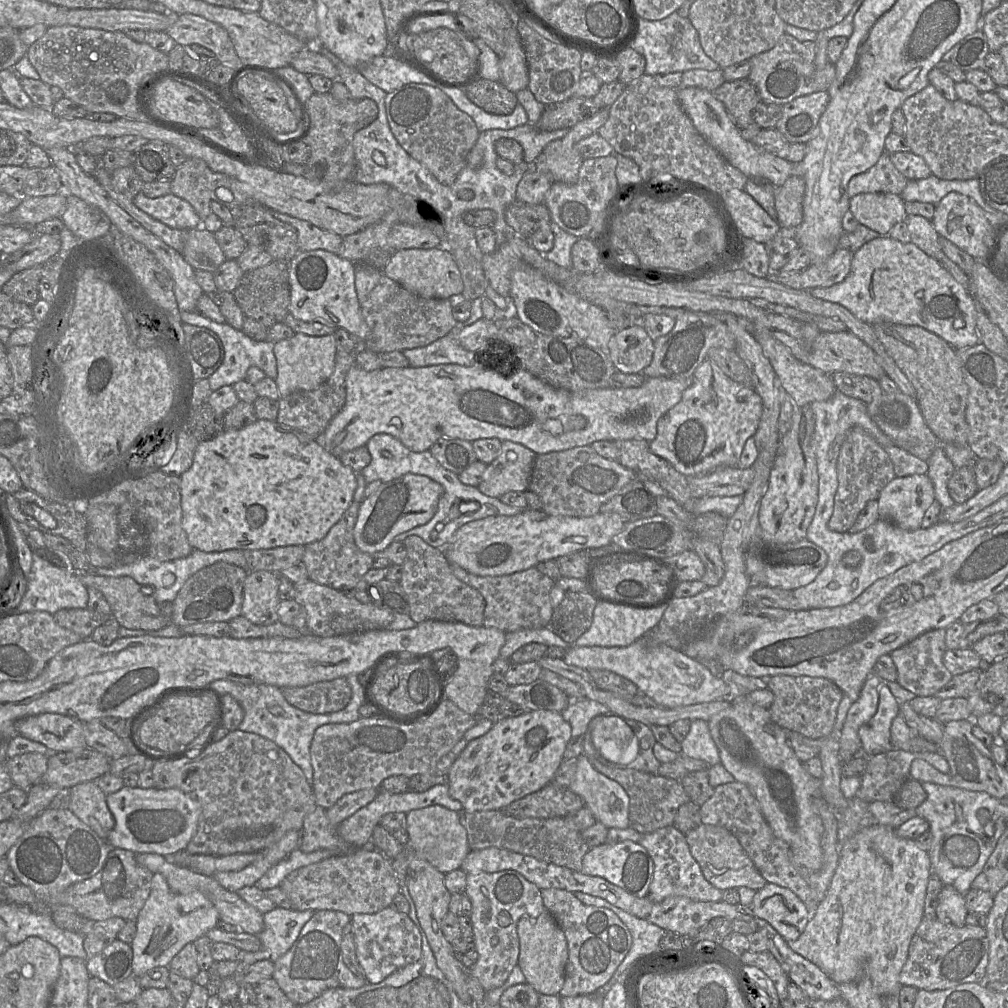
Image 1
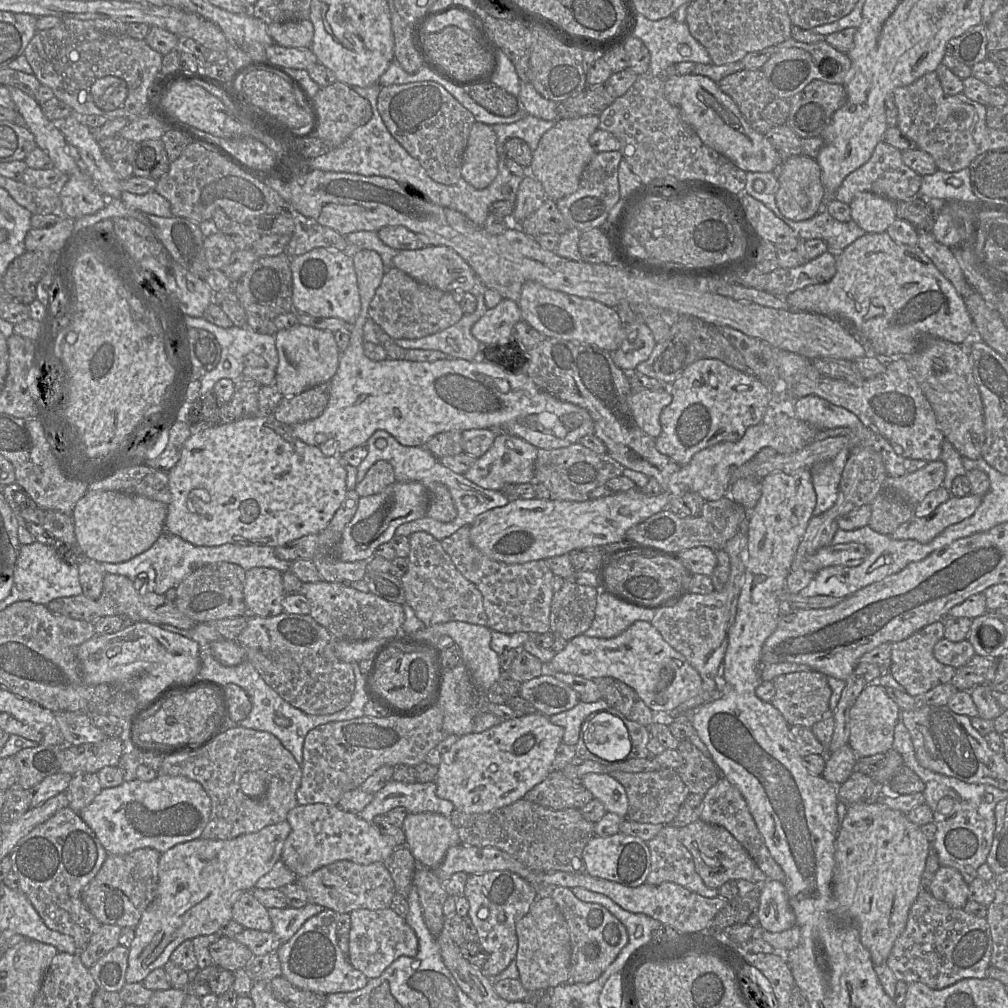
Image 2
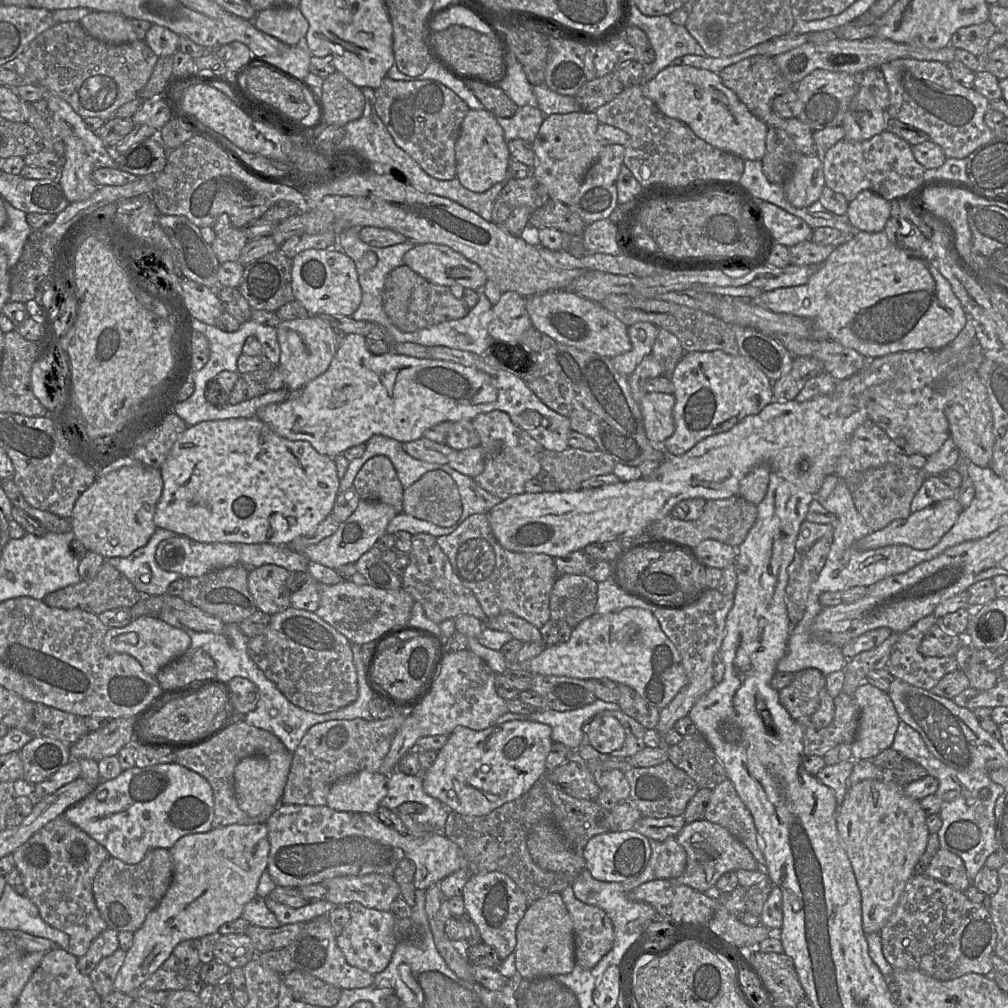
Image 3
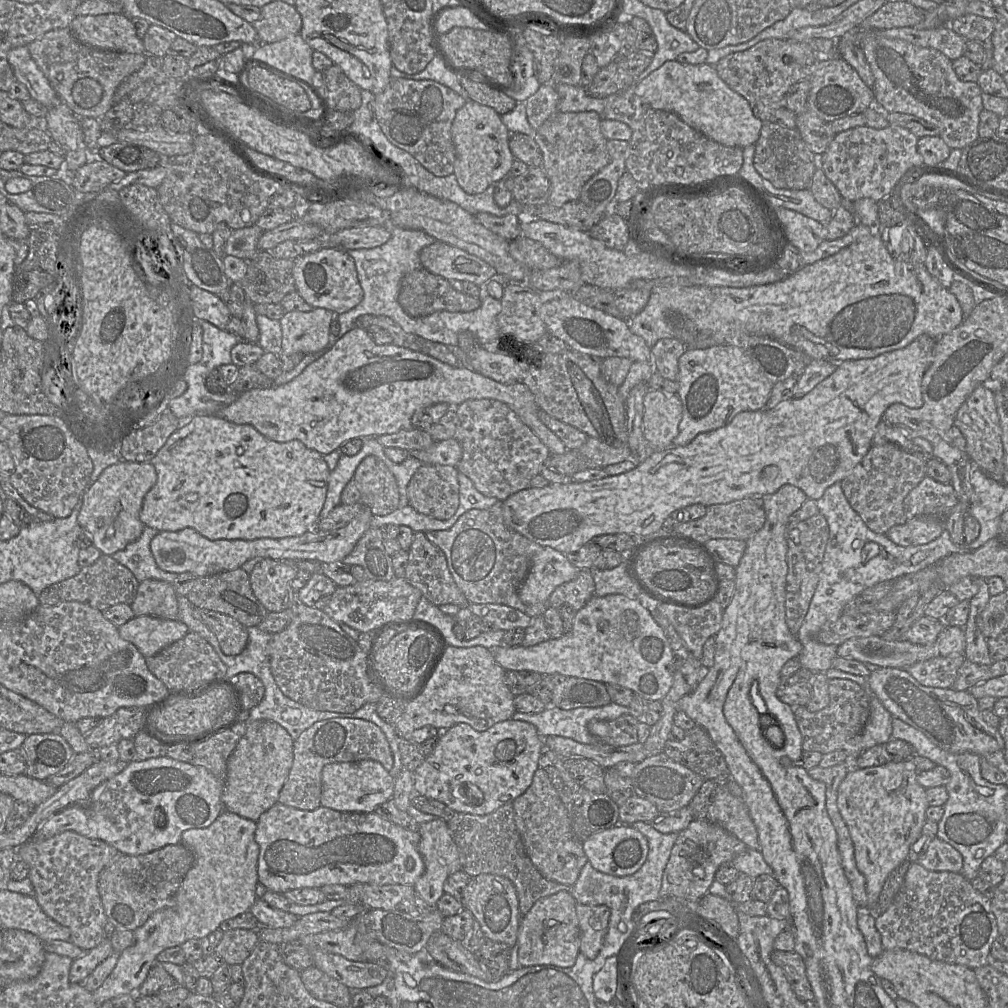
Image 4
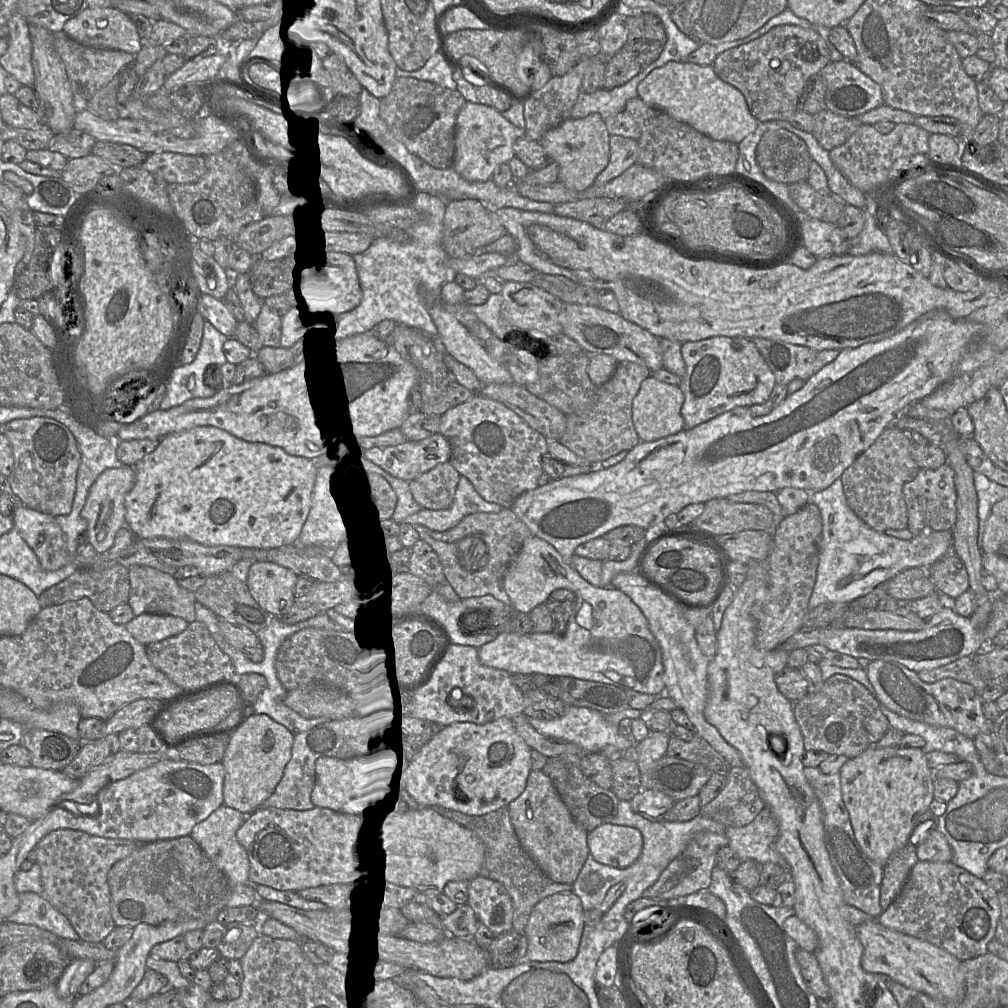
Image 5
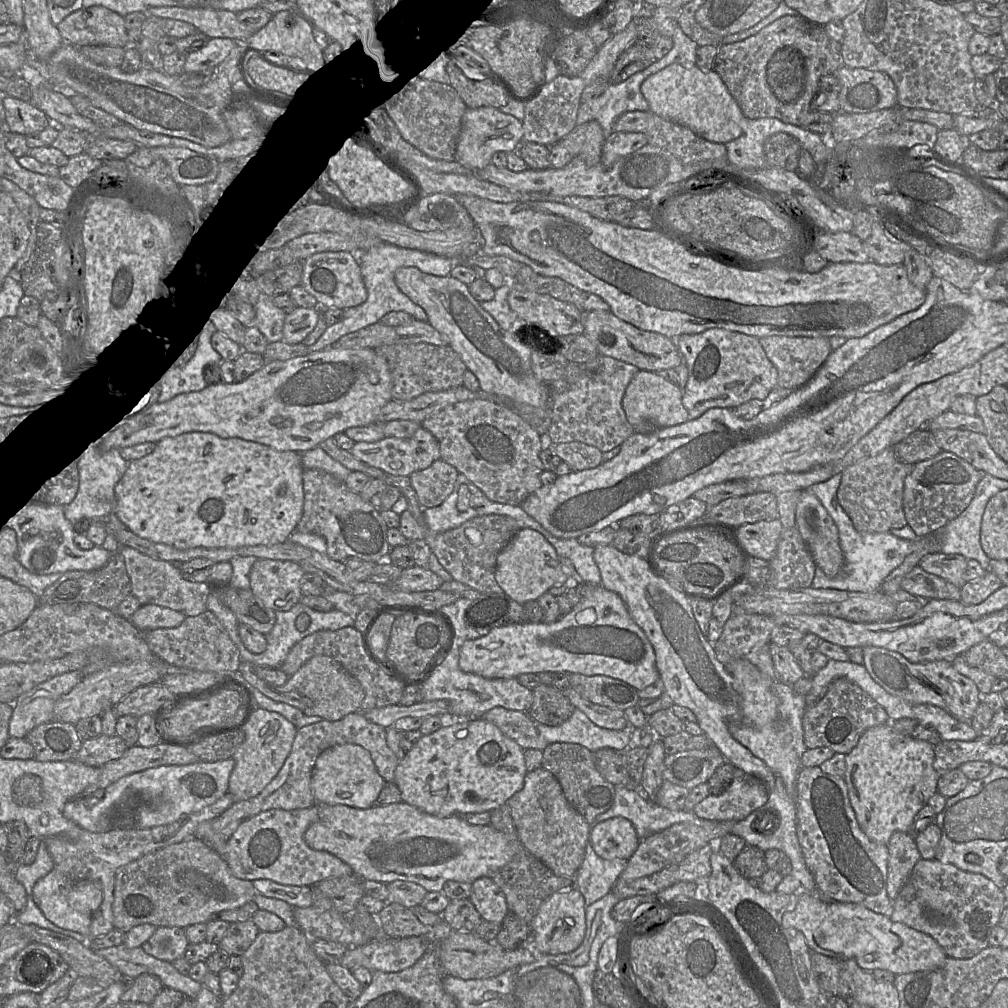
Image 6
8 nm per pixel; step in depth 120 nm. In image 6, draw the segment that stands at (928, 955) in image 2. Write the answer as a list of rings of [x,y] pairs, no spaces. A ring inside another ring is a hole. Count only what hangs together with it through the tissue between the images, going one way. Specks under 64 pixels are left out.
[[[921,858],[894,900],[890,919],[930,935],[948,957],[968,959],[990,946],[990,931],[999,923],[1005,906],[1002,890],[982,874]]]

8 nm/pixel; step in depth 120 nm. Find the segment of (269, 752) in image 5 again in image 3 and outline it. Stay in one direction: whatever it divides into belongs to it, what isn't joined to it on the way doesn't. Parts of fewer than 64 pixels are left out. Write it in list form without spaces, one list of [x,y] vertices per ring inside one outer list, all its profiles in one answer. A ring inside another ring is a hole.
[[[287,749],[267,755],[257,755],[242,759],[235,767],[234,789],[239,808],[250,817],[257,817],[266,808],[280,804],[285,783],[290,771],[293,754]]]

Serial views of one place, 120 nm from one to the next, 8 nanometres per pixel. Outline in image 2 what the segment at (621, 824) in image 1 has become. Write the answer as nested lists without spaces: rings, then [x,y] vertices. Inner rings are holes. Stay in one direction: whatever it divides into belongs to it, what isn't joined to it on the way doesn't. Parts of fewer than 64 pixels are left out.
[[[589,773],[580,779],[594,798],[598,799],[607,812],[616,813],[627,819],[628,796],[623,785],[610,774]]]

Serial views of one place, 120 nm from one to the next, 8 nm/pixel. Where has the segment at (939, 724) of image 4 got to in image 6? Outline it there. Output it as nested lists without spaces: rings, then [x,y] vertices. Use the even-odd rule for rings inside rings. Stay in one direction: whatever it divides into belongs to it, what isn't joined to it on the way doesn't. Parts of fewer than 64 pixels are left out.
[[[876,646],[862,648],[863,665],[873,680],[884,690],[911,704],[931,704],[942,708],[960,722],[971,724],[982,701],[976,684],[955,670],[952,663],[936,660],[912,663],[901,654]]]

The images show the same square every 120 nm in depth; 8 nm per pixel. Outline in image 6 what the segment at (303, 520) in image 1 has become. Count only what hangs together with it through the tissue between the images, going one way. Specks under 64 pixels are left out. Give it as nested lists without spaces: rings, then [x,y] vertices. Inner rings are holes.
[[[186,432],[157,442],[153,452],[132,461],[114,488],[114,514],[133,533],[177,549],[239,548],[284,543],[303,513],[301,454],[277,451],[238,437],[221,438],[210,432]]]

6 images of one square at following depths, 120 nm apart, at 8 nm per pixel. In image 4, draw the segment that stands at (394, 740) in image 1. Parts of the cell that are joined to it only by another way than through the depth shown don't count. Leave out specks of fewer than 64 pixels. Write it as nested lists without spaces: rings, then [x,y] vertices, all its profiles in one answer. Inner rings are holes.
[[[331,718],[314,723],[294,740],[293,763],[279,793],[278,803],[301,810],[321,806],[322,770],[331,763],[373,760],[391,771],[394,759],[383,731],[373,722],[353,718]]]

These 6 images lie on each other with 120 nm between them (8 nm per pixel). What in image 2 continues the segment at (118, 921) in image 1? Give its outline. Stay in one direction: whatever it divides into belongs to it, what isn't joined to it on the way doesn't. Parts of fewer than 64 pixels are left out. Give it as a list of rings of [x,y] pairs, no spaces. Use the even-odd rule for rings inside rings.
[[[102,924],[91,936],[86,948],[79,953],[80,959],[87,969],[119,945],[121,930],[122,928],[117,925]]]

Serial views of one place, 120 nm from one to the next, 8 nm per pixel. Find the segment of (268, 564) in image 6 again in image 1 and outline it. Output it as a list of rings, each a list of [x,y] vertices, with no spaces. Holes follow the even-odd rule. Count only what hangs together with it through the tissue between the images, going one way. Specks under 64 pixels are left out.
[[[250,570],[244,582],[242,615],[254,624],[269,625],[278,621],[279,574]]]

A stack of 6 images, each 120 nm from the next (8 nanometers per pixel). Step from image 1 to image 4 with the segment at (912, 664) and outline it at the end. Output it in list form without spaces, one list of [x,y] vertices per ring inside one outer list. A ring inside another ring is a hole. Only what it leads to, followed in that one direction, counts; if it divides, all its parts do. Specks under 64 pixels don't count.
[[[963,654],[936,657],[917,662],[906,671],[923,686],[951,688],[964,660]]]

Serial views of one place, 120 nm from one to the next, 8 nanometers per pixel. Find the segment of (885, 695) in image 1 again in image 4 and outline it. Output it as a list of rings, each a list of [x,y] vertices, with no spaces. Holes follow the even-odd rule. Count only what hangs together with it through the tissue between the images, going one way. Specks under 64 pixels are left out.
[[[870,695],[870,715],[862,733],[864,750],[878,744],[886,744],[892,734],[892,715],[881,701]]]

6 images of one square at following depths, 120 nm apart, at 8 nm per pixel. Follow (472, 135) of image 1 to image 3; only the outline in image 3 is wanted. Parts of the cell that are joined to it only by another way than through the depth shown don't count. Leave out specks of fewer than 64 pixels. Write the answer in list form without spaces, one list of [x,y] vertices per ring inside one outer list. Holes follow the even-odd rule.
[[[385,77],[375,90],[375,110],[395,144],[411,156],[428,175],[444,181],[456,178],[455,143],[470,109],[453,91],[434,80],[397,81]]]

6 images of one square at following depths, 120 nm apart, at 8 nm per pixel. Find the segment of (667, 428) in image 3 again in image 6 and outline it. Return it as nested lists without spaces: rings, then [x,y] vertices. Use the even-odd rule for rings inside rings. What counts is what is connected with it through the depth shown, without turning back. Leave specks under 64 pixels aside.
[[[640,370],[626,390],[624,410],[627,420],[637,433],[650,433],[656,429],[683,424],[690,420],[690,415],[683,405],[682,398],[683,391],[677,384],[657,372]]]

